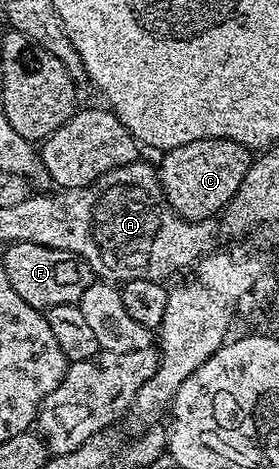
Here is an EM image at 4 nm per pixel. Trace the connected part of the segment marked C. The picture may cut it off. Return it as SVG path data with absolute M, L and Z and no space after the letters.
M200 139L164 152L160 159L157 176L171 209L189 223L200 223L220 216L235 197L249 168L251 151L230 139Z

